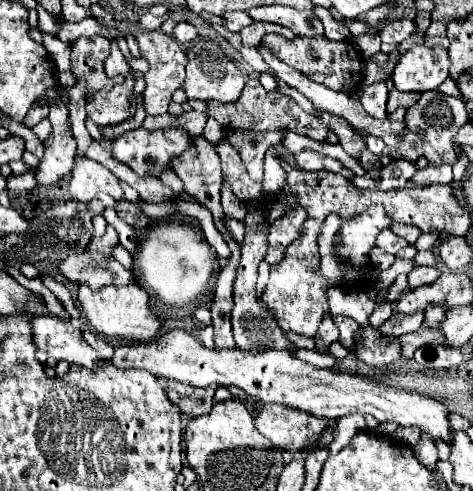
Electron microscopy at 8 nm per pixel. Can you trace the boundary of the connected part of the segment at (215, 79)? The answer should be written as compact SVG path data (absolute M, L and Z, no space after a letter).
M192 42L188 48L188 64L186 64L186 82L184 92L188 98L200 98L200 100L218 100L218 102L236 102L244 90L246 78L244 74L234 66L232 60L224 56L218 46L212 46L208 42Z

